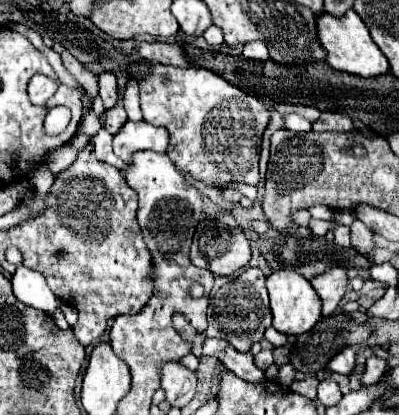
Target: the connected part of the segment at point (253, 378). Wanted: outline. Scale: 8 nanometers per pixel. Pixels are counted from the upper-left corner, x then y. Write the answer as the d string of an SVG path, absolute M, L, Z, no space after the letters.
M207 339L203 347L203 355L217 357L229 371L233 371L245 381L261 383L265 379L265 373L255 367L253 355L249 351L239 353L231 343L225 343L225 339Z

